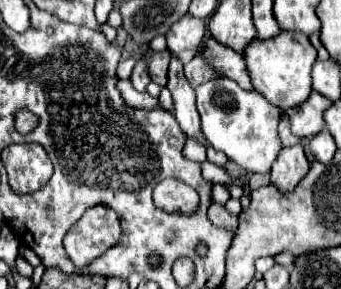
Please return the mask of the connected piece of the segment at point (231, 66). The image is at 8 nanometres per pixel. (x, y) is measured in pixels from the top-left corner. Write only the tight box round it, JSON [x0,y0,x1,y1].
[205,38,253,90]

